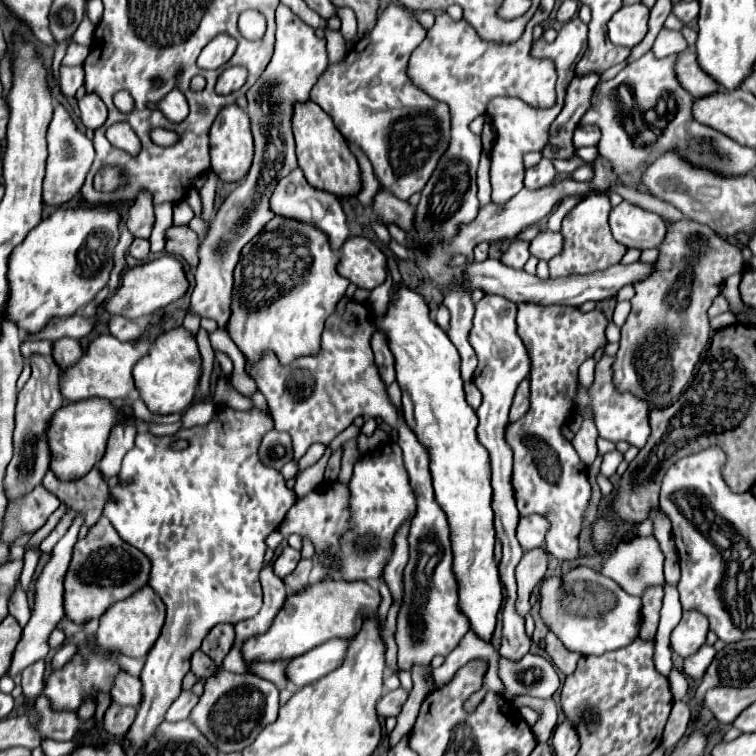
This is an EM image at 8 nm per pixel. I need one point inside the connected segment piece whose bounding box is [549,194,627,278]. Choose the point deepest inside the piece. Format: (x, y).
(589, 246)

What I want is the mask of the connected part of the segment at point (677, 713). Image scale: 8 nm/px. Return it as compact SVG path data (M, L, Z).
M675 702L673 710L671 710L671 716L667 720L667 726L665 726L665 734L663 734L663 746L667 750L675 748L685 738L689 720L691 720L691 710L687 708L687 704L685 702Z

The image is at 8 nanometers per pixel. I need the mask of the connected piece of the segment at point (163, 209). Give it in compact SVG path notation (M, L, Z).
M171 204L155 206L155 226L173 226L173 206Z

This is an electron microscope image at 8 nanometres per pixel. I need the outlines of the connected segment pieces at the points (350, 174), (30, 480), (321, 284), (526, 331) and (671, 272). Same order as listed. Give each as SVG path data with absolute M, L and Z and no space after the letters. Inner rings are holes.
M307 100L307 102L297 102L293 106L293 116L291 116L291 128L293 136L297 142L297 158L299 158L299 168L303 170L307 182L319 190L327 190L333 194L343 194L343 196L355 196L361 190L361 176L359 176L359 166L355 156L351 154L347 142L335 128L331 116L319 108L319 104Z
M31 356L31 378L23 386L17 396L17 410L15 410L15 434L13 434L13 458L7 466L7 474L3 480L7 500L15 502L27 496L35 486L41 484L43 476L51 464L51 450L49 450L49 422L55 412L63 406L63 398L59 392L59 370L51 356Z
M275 216L265 228L263 232L259 232L259 236L255 236L241 252L241 260L235 268L235 288L233 288L233 302L231 302L231 318L227 322L227 334L231 336L231 340L237 344L237 348L241 350L241 354L245 356L245 360L249 364L255 364L259 360L263 360L263 354L265 352L273 352L279 360L279 364L287 366L291 364L293 360L301 358L301 356L315 356L319 354L321 350L321 334L323 334L323 328L325 328L325 320L335 312L335 306L341 302L341 298L345 296L347 292L347 286L349 286L349 280L339 276L335 266L339 262L339 256L335 252L331 252L329 248L329 242L327 242L327 236L323 232L319 232L317 228L311 228L309 224L299 224L297 220L281 220L279 216Z
M519 302L517 304L517 332L521 336L521 340L525 342L527 350L531 352L531 408L527 412L527 416L515 424L509 424L507 426L507 442L511 444L513 448L513 456L515 456L515 472L513 472L513 484L515 484L515 498L517 498L517 508L519 508L519 514L521 516L527 516L527 514L545 514L551 522L549 526L549 532L545 536L545 550L549 554L553 554L557 560L561 562L573 562L581 556L581 550L579 550L579 532L581 532L581 524L583 524L583 516L585 516L585 510L591 502L591 482L589 482L589 476L587 476L587 466L581 462L579 454L575 452L573 444L563 436L563 426L567 426L571 420L573 420L573 414L575 414L575 392L577 392L577 384L579 384L579 378L577 378L577 372L579 372L579 366L587 360L587 358L593 358L593 354L607 344L605 340L605 328L607 328L609 320L605 318L605 314L601 310L591 310L591 312L581 312L577 306L545 306L545 304L525 304L525 302Z
M691 220L669 224L665 240L659 246L659 256L653 262L653 272L645 280L633 284L635 296L631 298L631 312L621 326L621 342L611 366L615 380L613 384L619 392L631 392L633 396L645 400L651 408L667 408L685 392L685 388L693 380L695 366L711 346L711 326L707 320L707 310L715 296L721 292L725 278L739 274L745 268L743 262L745 260L741 248L737 244L731 244L729 240L723 240L711 228ZM665 374L671 374L671 382L667 386L661 386L665 382Z

